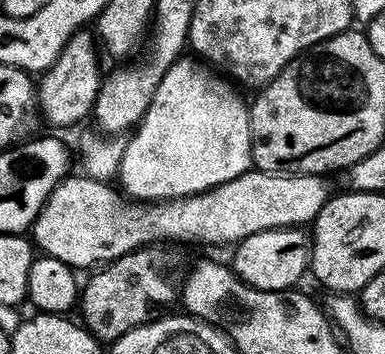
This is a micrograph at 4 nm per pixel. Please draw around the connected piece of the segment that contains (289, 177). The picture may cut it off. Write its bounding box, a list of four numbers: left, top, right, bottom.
[31,171,331,271]

